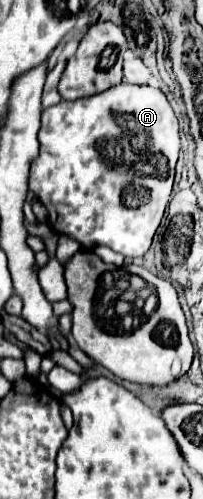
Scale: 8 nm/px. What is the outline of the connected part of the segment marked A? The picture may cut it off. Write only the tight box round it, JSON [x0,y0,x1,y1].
[30,83,180,257]

